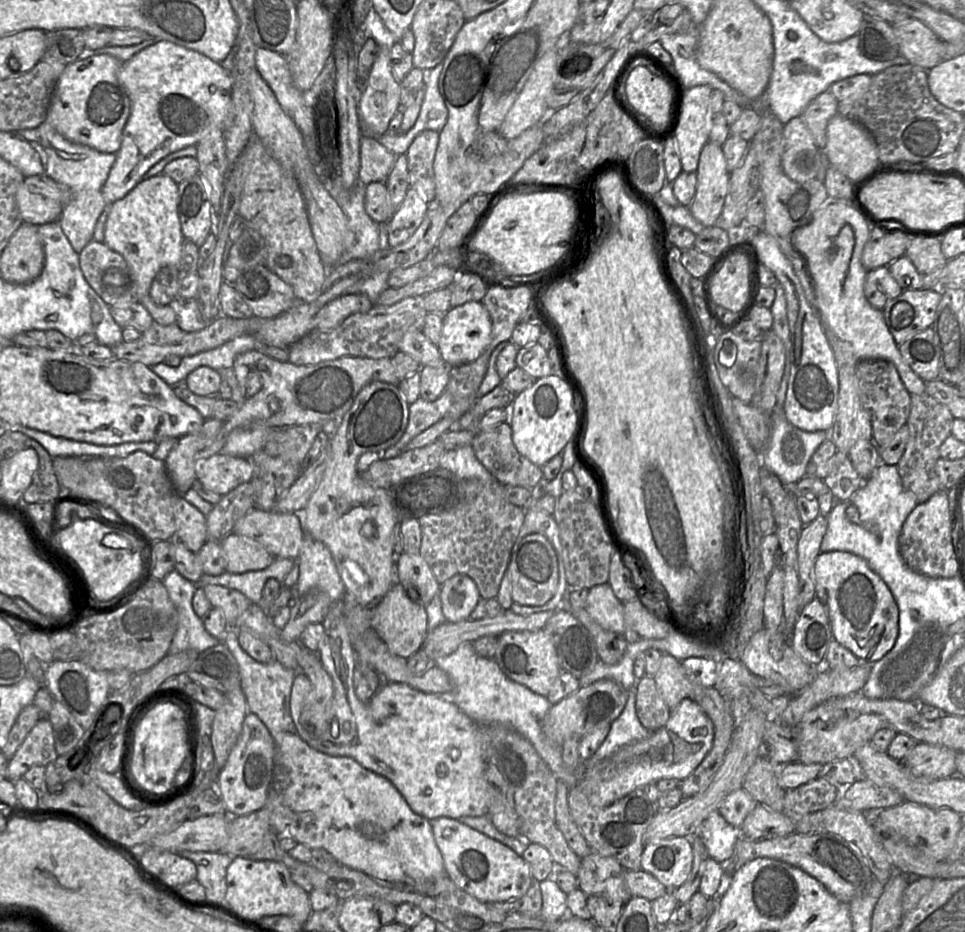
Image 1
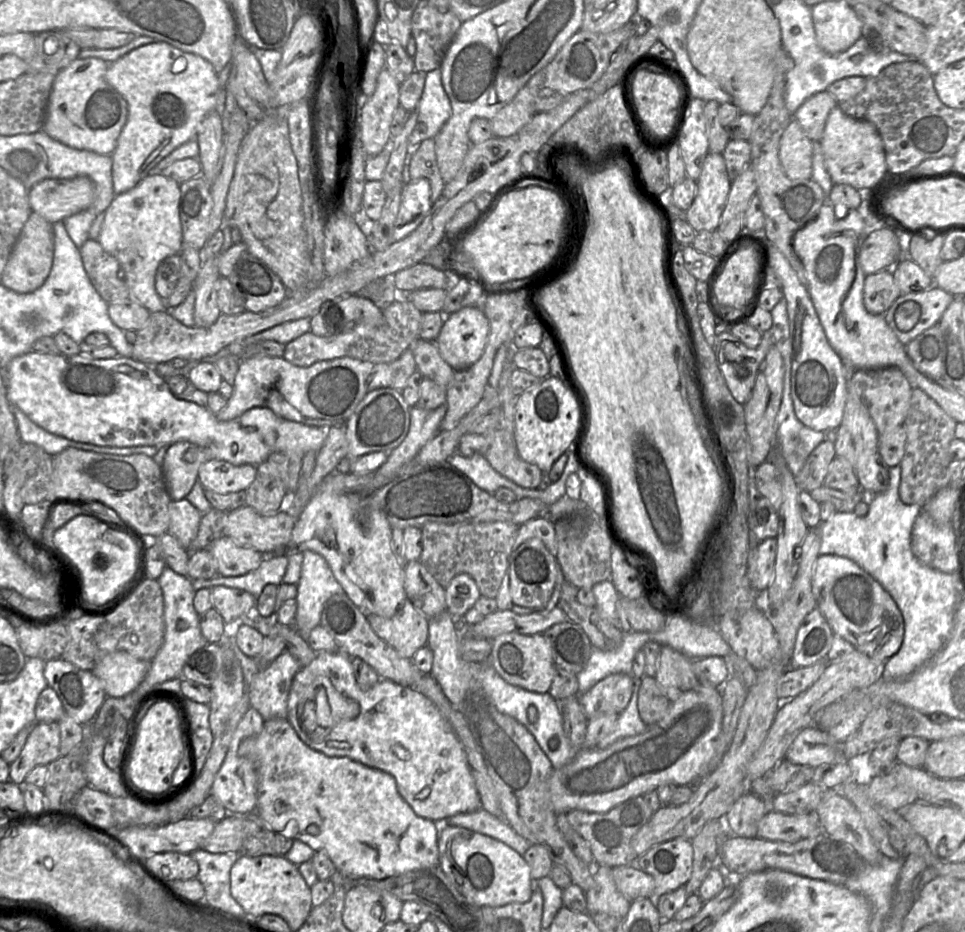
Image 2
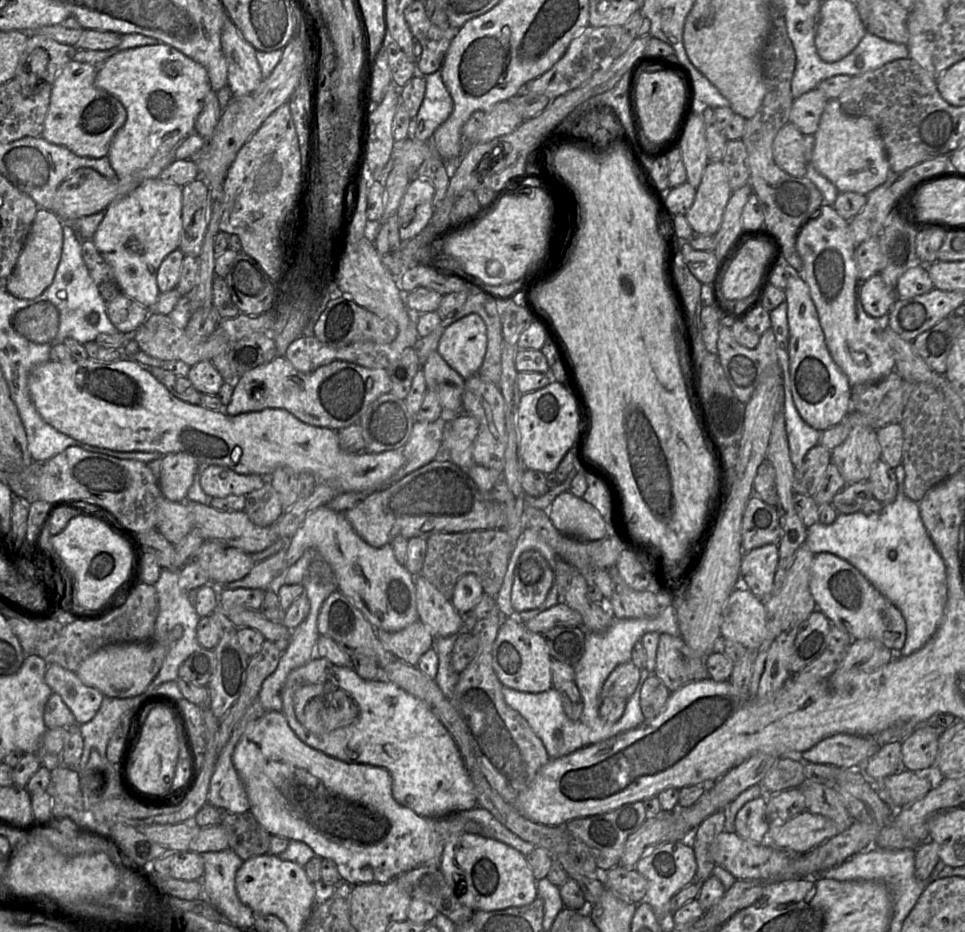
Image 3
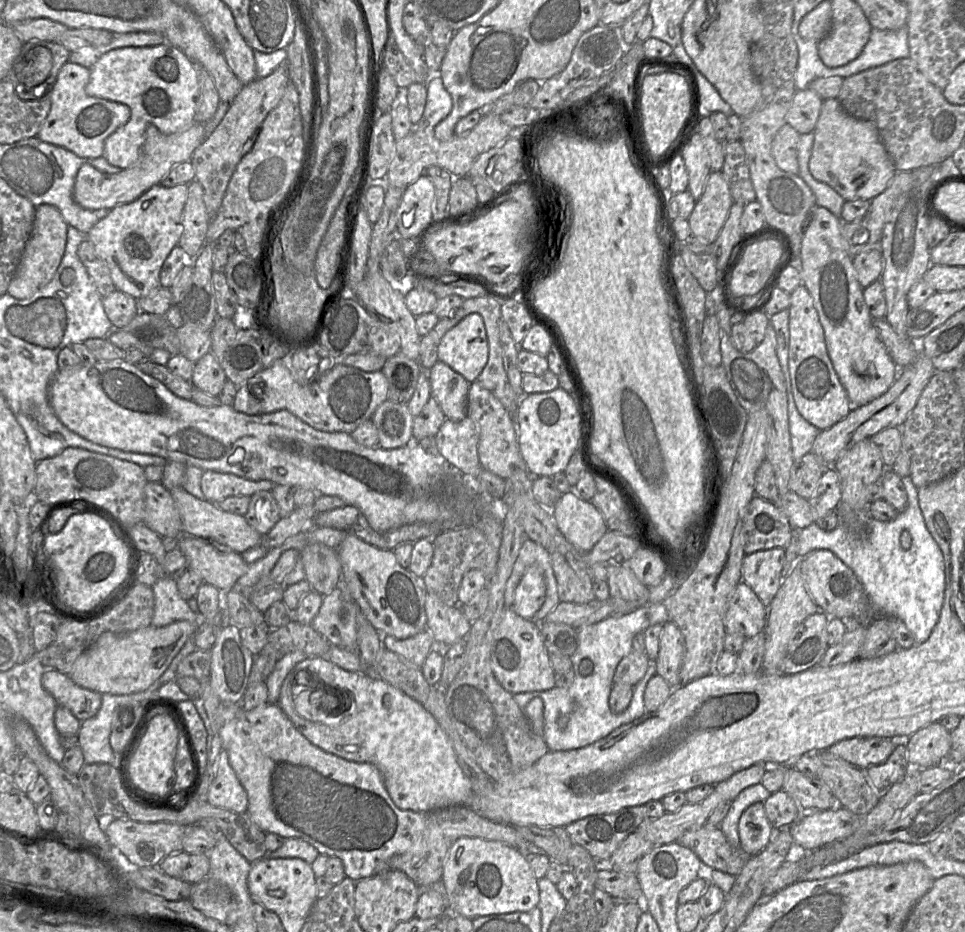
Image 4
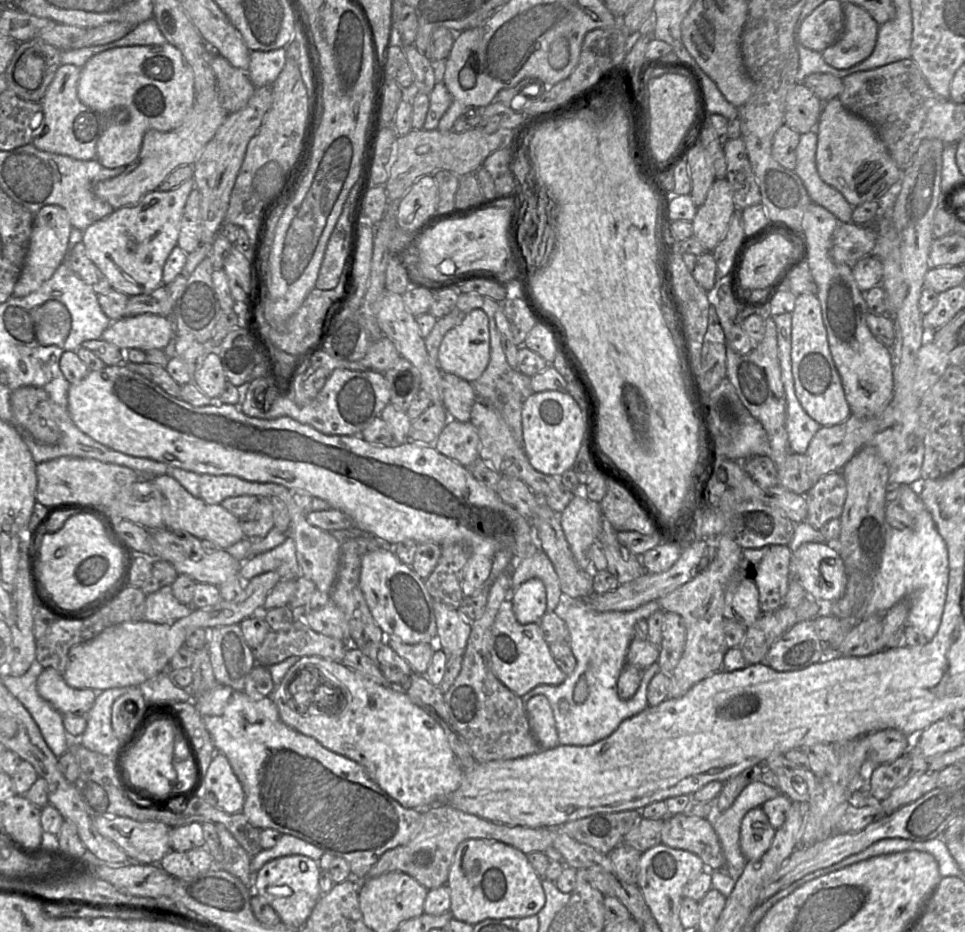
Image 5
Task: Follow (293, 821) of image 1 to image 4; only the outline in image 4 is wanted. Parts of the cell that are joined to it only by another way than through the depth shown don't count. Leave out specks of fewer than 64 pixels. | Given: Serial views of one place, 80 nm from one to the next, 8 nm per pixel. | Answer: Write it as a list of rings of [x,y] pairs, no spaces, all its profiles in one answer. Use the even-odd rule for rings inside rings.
[[[241,701],[239,704],[220,703],[220,737],[222,750],[224,749],[228,753],[229,763],[247,793],[247,813],[252,821],[265,833],[275,833],[285,839],[302,839],[314,846],[320,854],[339,858],[343,863],[346,877],[351,878],[355,882],[385,870],[395,870],[388,869],[388,860],[392,856],[410,849],[425,830],[426,815],[398,808],[385,787],[382,774],[375,766],[365,762],[349,761],[315,746],[296,729],[278,704],[267,702],[255,709],[245,711],[241,707]]]

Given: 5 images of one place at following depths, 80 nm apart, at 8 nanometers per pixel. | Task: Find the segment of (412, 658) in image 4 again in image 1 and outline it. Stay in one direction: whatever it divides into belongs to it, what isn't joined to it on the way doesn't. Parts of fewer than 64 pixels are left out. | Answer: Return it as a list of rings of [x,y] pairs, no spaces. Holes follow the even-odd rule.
[[[399,582],[393,584],[375,607],[366,608],[371,612],[373,629],[390,652],[407,659],[422,648],[428,633],[425,606],[419,601],[413,601]]]

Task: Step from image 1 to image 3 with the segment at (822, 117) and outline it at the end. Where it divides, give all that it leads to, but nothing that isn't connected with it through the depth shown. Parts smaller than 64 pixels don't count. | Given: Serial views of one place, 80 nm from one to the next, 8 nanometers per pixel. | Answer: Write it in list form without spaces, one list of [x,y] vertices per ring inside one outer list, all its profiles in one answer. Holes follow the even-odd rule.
[[[817,87],[804,93],[794,100],[789,122],[795,125],[803,135],[814,135],[828,100]]]

